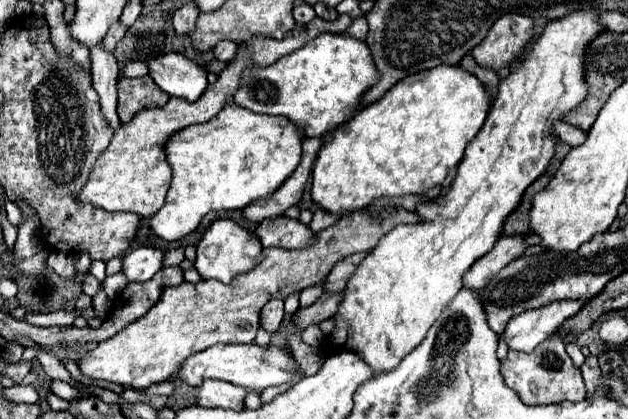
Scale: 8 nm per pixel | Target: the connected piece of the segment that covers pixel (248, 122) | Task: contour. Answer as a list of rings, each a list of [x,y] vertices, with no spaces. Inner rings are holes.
[[[225,105],[207,123],[175,133],[165,145],[173,167],[173,181],[165,205],[149,219],[151,231],[165,241],[177,241],[195,231],[211,209],[243,209],[247,207],[247,193],[261,193],[257,195],[259,199],[273,195],[297,169],[301,141],[303,133],[287,117],[253,113],[239,105]],[[207,153],[211,155],[209,163],[203,163]]]

